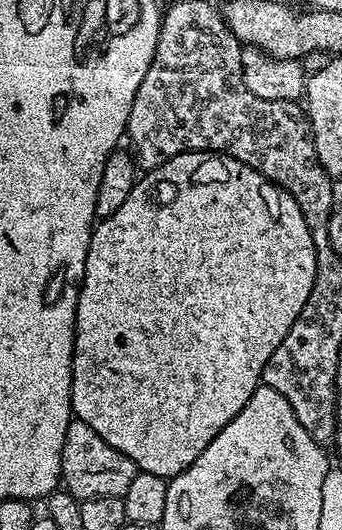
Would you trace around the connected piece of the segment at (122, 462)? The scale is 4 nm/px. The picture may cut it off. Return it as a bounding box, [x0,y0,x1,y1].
[61,420,136,500]

